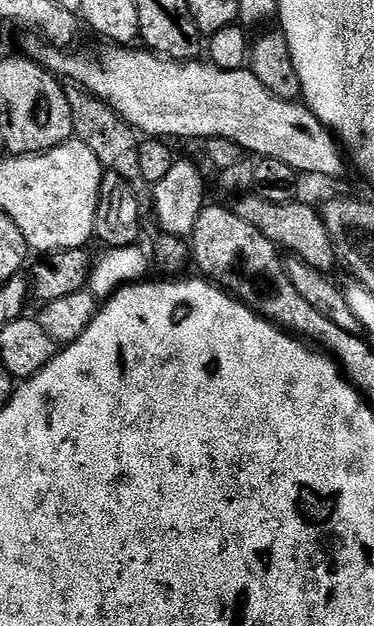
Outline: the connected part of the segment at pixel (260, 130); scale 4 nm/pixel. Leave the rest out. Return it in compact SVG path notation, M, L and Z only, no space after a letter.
M44 46L44 49L40 52L40 56L38 55L38 60L53 76L63 78L65 81L72 80L68 82L83 88L86 92L94 93L99 100L111 106L127 124L131 124L137 132L147 134L149 137L169 138L168 136L177 136L180 140L198 139L197 141L203 142L205 140L212 140L217 136L218 138L226 138L230 142L234 142L245 153L253 152L253 154L248 153L253 157L286 162L286 166L290 166L297 174L304 175L304 172L308 176L340 176L343 174L344 164L346 168L346 153L340 147L340 141L333 136L331 130L322 122L318 122L318 118L308 109L307 104L294 100L283 100L274 95L270 90L266 90L266 86L262 86L262 82L258 82L258 78L254 78L254 74L247 67L242 67L238 70L222 70L218 66L214 66L211 62L205 62L200 58L195 60L168 60L165 56L158 56L156 53L149 52L140 46L108 46L105 48L108 49L101 54L100 64L92 56L83 56L80 52L72 52L73 50L65 50L55 46Z

